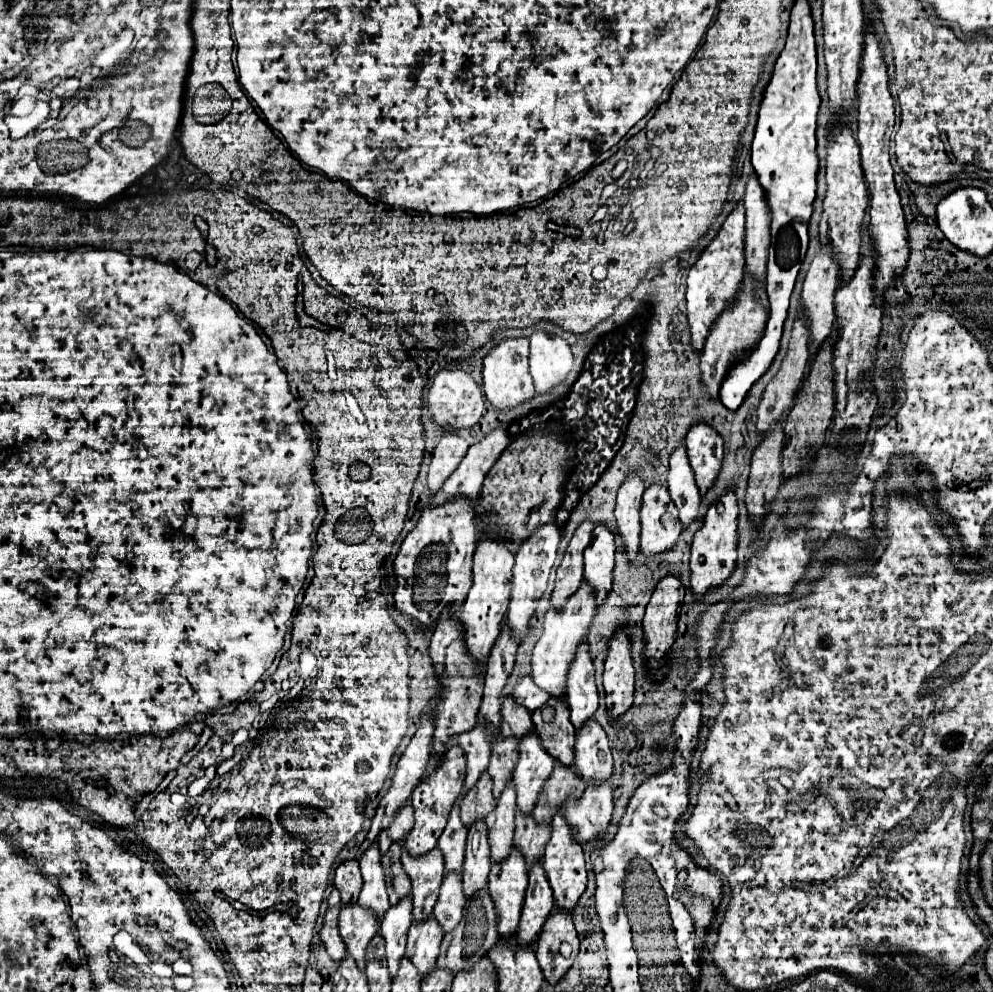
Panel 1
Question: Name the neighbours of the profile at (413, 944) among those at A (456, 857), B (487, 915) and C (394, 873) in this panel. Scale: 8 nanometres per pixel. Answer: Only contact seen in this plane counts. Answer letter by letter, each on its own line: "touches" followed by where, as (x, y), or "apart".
A: apart
B: touches (439, 949)
C: apart

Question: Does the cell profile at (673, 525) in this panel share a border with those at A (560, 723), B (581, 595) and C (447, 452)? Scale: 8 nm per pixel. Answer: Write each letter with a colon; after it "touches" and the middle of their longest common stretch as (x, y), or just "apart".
A: apart
B: apart
C: apart

